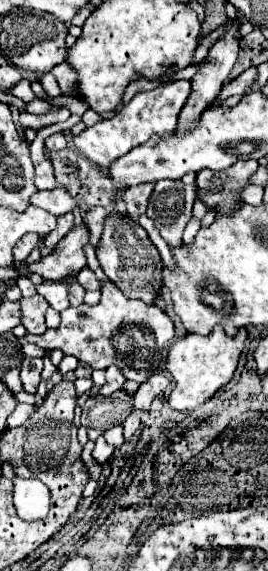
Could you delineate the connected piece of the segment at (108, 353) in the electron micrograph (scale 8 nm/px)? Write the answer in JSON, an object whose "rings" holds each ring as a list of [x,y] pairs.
{"rings":[[[106,280],[100,290],[102,302],[96,306],[82,304],[78,308],[66,308],[60,312],[62,320],[58,328],[46,330],[42,335],[28,334],[26,342],[50,350],[60,348],[64,354],[76,356],[94,370],[106,370],[114,364],[126,378],[140,384],[158,370],[164,352],[174,340],[174,324],[158,306],[148,306],[144,300],[128,300],[110,280]]]}

